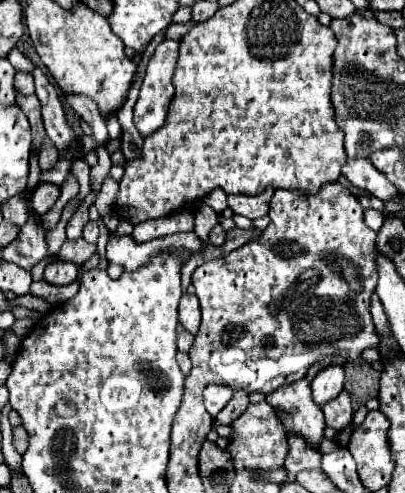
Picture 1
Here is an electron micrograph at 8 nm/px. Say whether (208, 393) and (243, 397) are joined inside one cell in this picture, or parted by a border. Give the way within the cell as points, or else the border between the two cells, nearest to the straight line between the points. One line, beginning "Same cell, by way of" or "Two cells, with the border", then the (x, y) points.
Two cells, with the border (215, 419), (215, 416), (221, 412), (227, 405), (227, 402), (233, 397), (234, 389)

